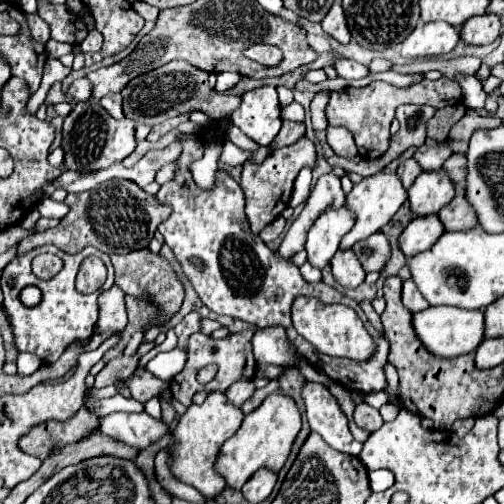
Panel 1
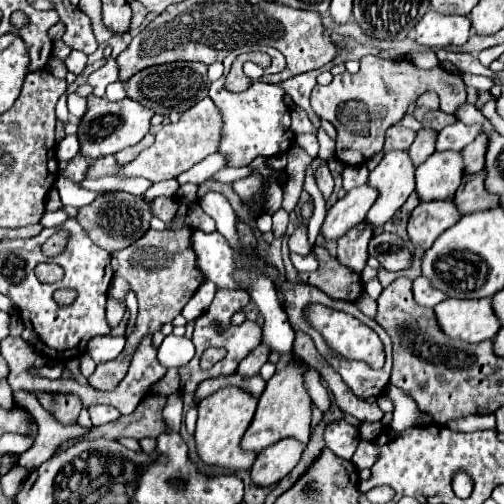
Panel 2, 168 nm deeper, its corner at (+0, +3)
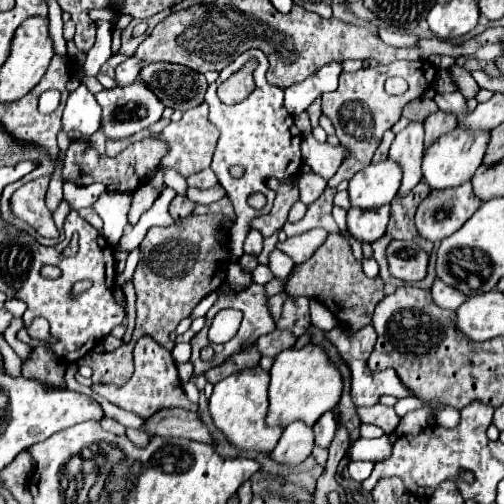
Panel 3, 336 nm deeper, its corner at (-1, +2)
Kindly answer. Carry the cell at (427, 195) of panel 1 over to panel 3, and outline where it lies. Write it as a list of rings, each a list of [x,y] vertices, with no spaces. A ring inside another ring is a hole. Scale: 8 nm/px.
[[[456,127],[436,139],[424,153],[424,179],[430,185],[430,189],[446,189],[446,187],[458,187],[466,181],[470,181],[476,173],[476,169],[482,165],[486,147],[490,141],[490,131],[468,131],[462,127]]]

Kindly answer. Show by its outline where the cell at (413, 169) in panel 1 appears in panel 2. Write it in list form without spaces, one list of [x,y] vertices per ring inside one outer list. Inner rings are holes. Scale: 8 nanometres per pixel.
[[[429,128],[419,130],[415,142],[409,148],[409,158],[411,158],[413,166],[423,164],[435,152],[435,136],[437,136],[437,132],[433,132]]]

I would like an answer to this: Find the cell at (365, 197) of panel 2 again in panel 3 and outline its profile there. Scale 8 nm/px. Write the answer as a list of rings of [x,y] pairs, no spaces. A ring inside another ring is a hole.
[[[386,157],[384,161],[372,163],[350,179],[348,187],[350,203],[354,207],[370,207],[370,209],[386,205],[396,197],[400,181],[402,167],[394,159]]]

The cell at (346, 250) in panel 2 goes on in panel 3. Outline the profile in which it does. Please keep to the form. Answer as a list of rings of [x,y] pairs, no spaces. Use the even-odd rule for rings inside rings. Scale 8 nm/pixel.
[[[382,205],[376,209],[360,209],[350,207],[348,209],[348,229],[350,233],[362,243],[362,241],[376,241],[386,233],[386,225],[390,219],[390,205]]]

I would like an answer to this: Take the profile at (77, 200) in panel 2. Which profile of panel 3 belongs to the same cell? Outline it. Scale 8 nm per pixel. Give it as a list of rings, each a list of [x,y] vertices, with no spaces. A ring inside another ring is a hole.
[[[102,195],[94,203],[94,211],[102,217],[104,231],[108,231],[108,235],[104,235],[104,239],[112,247],[120,241],[122,231],[128,223],[126,215],[130,209],[130,201],[132,201],[132,195]]]

